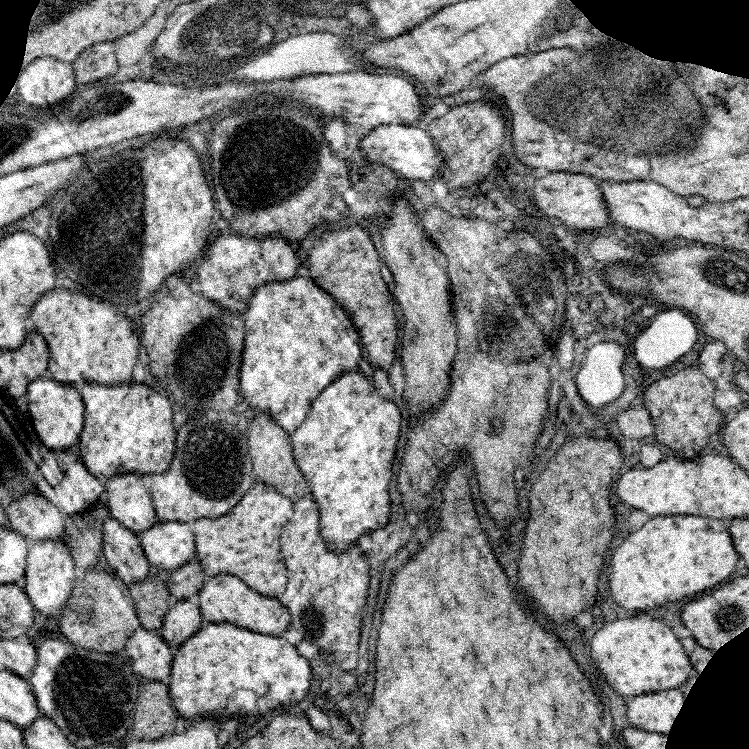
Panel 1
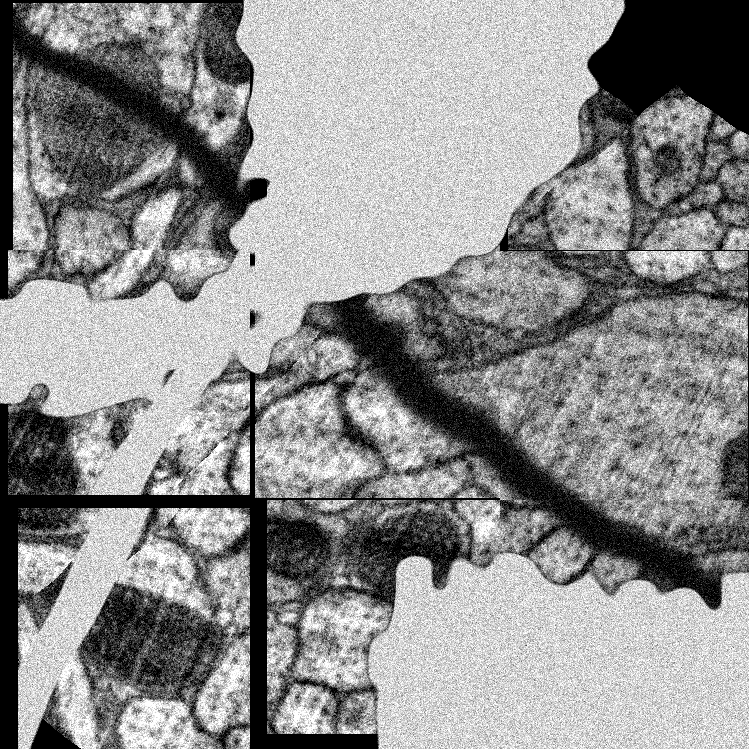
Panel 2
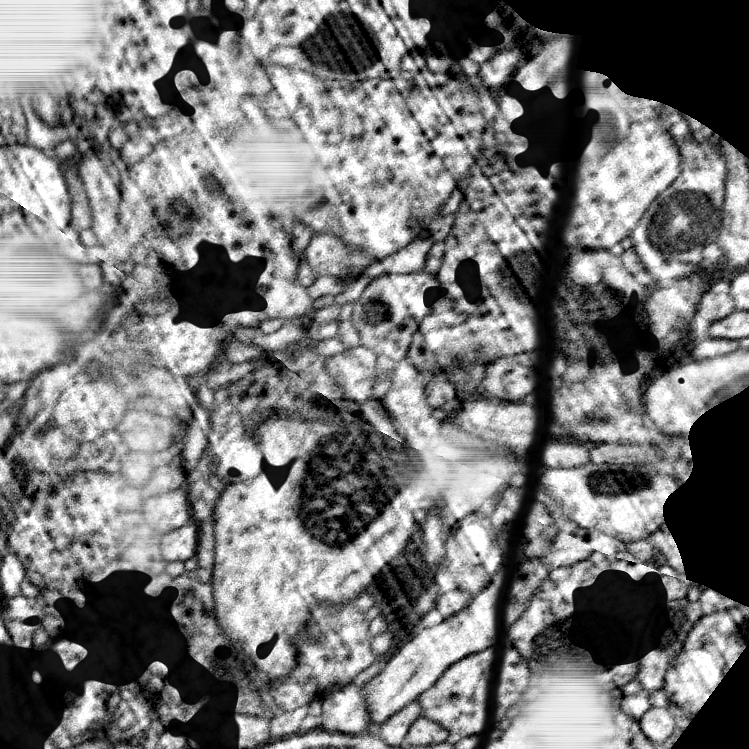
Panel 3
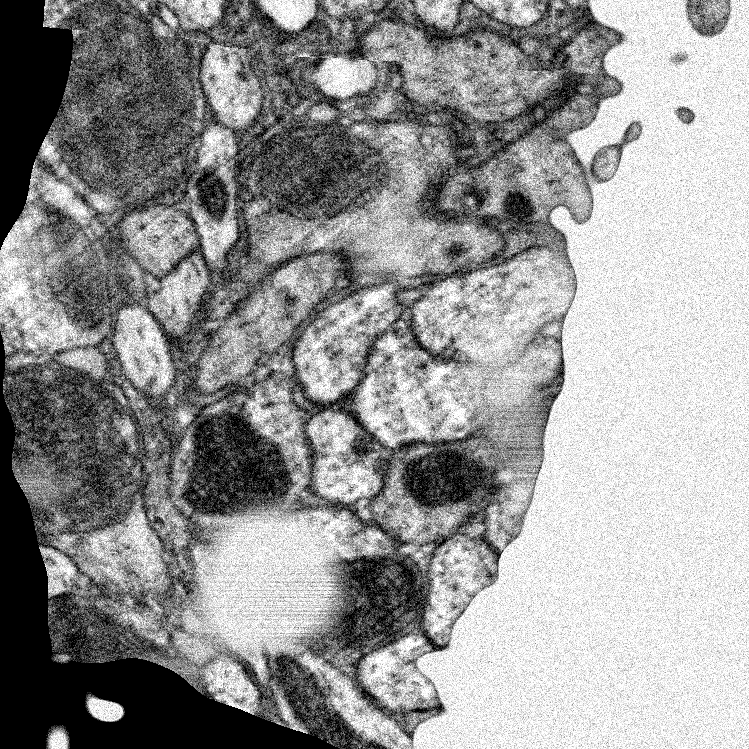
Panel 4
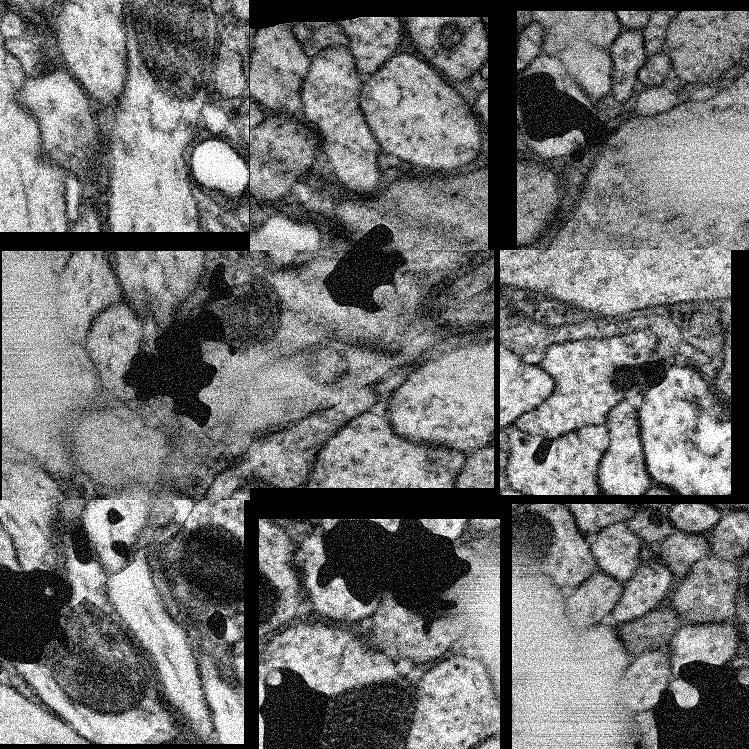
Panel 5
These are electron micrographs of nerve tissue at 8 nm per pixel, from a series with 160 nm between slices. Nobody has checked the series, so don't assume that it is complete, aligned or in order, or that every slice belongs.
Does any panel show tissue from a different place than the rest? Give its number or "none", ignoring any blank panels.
3

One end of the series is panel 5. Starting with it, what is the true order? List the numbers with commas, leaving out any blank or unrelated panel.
5, 1, 2, 4

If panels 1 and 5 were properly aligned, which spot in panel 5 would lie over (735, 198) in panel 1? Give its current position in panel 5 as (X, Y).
(50, 138)

